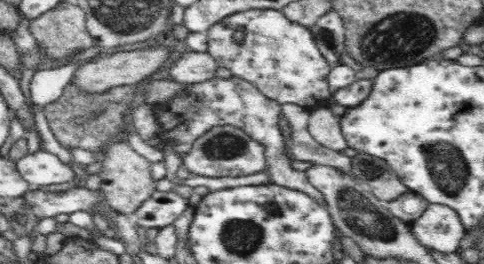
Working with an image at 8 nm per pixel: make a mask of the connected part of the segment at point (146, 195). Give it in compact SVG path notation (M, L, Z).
M128 141L109 143L99 153L99 158L102 160L100 191L104 195L104 201L113 210L132 216L156 191L151 162L135 152Z

